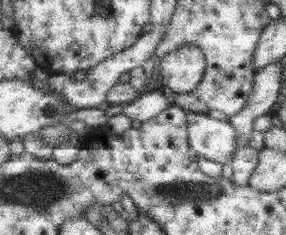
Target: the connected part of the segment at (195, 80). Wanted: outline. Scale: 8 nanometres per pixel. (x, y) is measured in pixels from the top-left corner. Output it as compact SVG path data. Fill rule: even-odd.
M187 43L162 58L159 69L163 83L173 93L194 93L205 77L208 66L202 49L193 43Z

